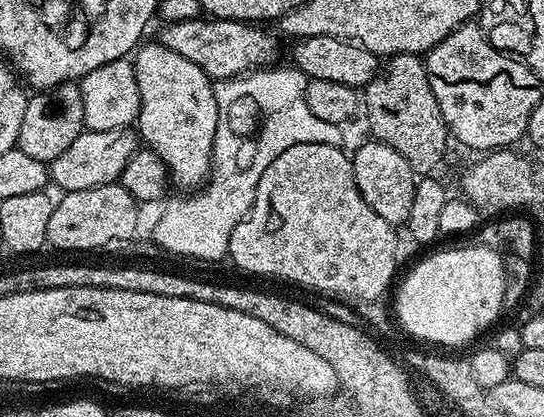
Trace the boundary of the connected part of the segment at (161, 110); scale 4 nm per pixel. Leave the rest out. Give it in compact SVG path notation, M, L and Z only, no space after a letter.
M159 41L147 43L134 52L140 94L140 116L135 126L139 138L162 157L173 184L194 189L201 186L211 172L214 131L218 125L214 83L194 61L186 61L182 53L174 53L174 49Z

